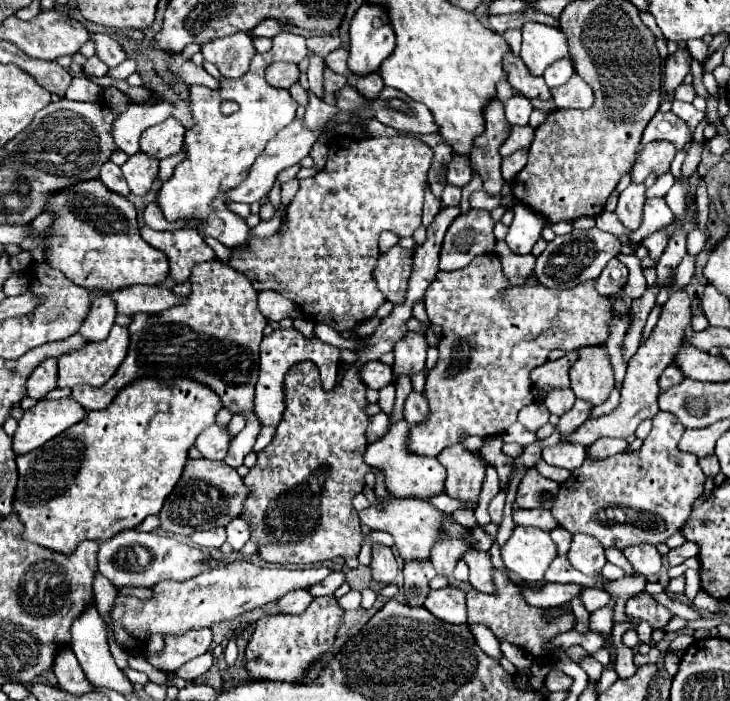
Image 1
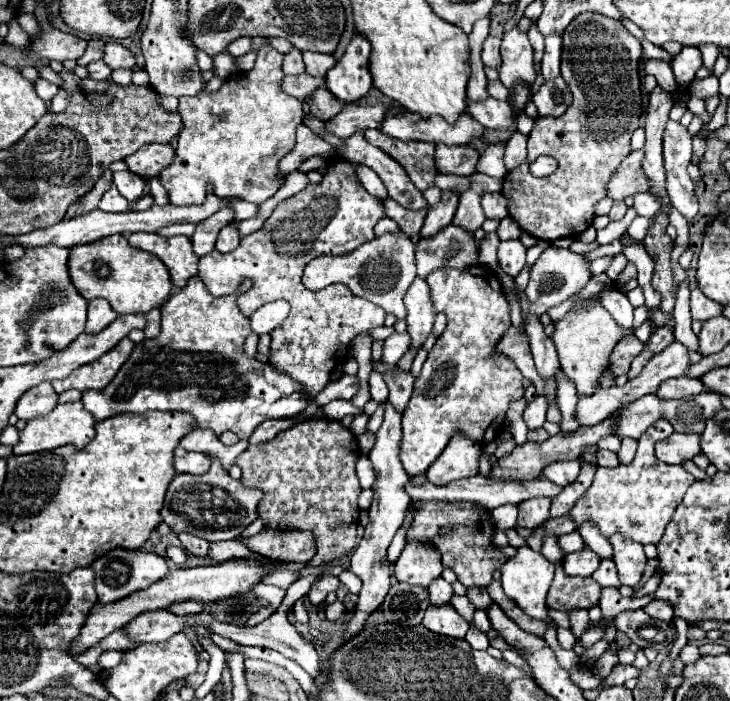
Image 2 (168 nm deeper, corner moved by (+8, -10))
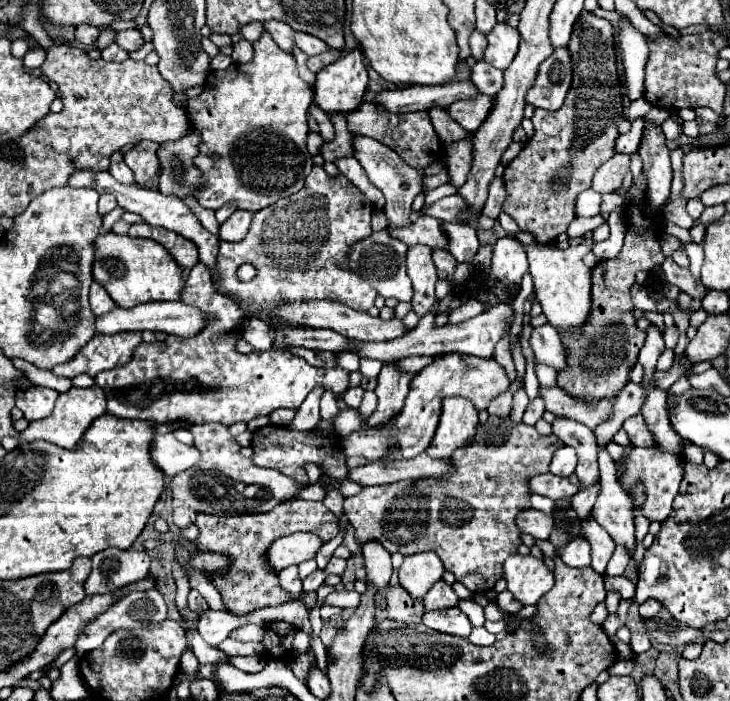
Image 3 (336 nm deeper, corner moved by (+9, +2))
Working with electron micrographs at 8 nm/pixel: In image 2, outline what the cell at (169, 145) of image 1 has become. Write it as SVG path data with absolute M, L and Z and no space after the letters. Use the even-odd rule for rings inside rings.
M146 144L136 154L128 156L124 162L128 164L130 172L138 174L140 178L154 178L174 160L174 148L170 144Z

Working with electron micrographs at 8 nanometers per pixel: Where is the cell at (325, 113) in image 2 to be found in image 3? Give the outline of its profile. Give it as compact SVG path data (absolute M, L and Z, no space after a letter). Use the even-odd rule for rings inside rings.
M335 112L331 116L333 120L333 126L335 126L335 140L333 142L327 142L321 146L321 156L323 160L327 162L333 162L335 158L341 158L341 156L351 156L353 154L353 148L351 148L351 134L347 130L347 122L345 122L345 114L341 112Z

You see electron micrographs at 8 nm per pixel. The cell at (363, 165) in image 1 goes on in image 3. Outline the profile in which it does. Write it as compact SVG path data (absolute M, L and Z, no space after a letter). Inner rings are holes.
M313 166L311 174L305 180L305 186L297 194L283 198L253 214L251 228L241 242L225 242L225 240L219 242L219 254L215 262L217 278L213 280L213 288L223 296L241 300L241 304L249 310L251 316L263 320L273 330L277 328L287 330L287 322L271 318L271 312L279 308L279 304L293 304L301 300L335 300L347 304L353 310L369 312L369 308L373 308L377 292L371 286L365 286L365 280L357 280L357 276L349 272L347 248L355 240L371 234L371 216L373 206L343 174L329 176L321 166ZM243 262L249 262L257 268L257 276L247 284L235 280L235 270Z

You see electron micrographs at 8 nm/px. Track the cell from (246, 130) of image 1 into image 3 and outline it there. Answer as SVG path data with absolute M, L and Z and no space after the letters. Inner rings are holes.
M269 32L253 42L253 48L255 56L251 62L211 72L203 92L187 102L191 128L201 134L199 156L195 156L193 164L201 170L205 182L195 190L197 202L205 208L221 208L225 202L235 202L243 208L219 227L219 238L227 242L245 238L251 212L303 188L313 166L311 154L305 150L309 132L307 108L313 100L313 90L299 78L295 58L283 52ZM211 154L219 154L221 160L213 162Z

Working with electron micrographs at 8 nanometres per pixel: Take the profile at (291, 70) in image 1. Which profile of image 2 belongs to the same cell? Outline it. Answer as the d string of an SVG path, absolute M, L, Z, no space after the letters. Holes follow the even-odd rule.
M306 72L300 76L284 76L282 80L282 90L288 92L290 96L296 96L298 100L304 100L308 94L312 94L316 88L324 84L324 78L318 76L308 76Z

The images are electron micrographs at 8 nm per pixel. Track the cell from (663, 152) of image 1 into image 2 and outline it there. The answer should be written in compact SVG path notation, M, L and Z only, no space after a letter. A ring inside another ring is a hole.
M642 150L630 152L624 158L624 164L612 174L612 180L608 182L608 198L612 200L624 200L636 192L646 192L648 190L648 180L640 168L640 162L644 158Z

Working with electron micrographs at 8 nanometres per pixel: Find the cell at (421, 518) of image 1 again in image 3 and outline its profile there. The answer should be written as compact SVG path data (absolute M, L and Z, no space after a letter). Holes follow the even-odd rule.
M419 552L405 556L399 568L399 584L413 596L423 598L425 592L443 576L443 562L435 552Z

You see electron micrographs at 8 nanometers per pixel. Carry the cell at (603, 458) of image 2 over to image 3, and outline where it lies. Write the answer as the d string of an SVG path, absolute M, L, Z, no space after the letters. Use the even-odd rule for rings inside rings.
M605 446L599 448L599 470L601 470L601 490L591 512L593 520L609 532L615 544L625 546L629 556L633 556L637 544L633 504L615 480L615 462L607 454Z

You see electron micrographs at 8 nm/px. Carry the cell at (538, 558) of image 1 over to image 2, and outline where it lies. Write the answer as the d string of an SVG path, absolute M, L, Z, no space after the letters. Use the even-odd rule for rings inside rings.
M524 546L524 548L518 548L518 554L502 566L502 580L500 582L502 582L502 588L504 588L506 596L512 602L516 602L528 616L532 616L536 620L544 620L548 624L548 630L546 630L544 638L548 640L548 644L556 652L556 648L560 648L558 640L556 640L556 630L552 628L552 624L556 624L556 622L550 618L550 614L546 610L546 594L548 594L548 588L550 588L552 580L554 580L554 564L548 562L540 552L534 552L532 548Z

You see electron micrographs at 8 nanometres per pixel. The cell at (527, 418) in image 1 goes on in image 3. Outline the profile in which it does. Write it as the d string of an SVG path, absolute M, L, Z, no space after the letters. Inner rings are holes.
M537 396L535 400L529 402L529 406L527 406L527 410L525 410L525 416L523 416L523 422L525 422L525 424L535 424L535 422L543 416L543 412L545 412L543 398Z

